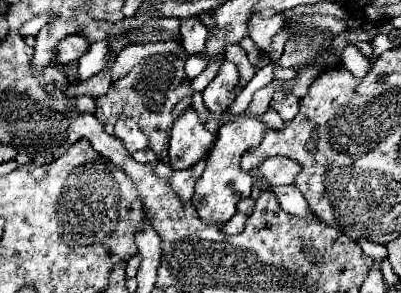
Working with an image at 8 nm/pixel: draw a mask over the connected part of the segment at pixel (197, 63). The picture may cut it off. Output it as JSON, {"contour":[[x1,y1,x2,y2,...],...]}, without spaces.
{"contour":[[191,55,191,57,187,57,187,61,185,61,185,73,187,73,187,77,197,77,203,69,207,67,207,61,203,61,199,55]]}

